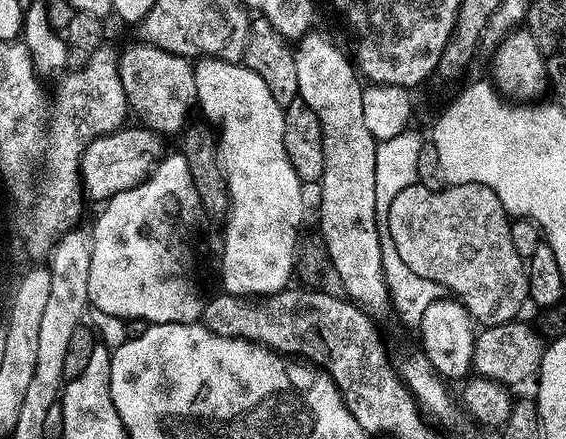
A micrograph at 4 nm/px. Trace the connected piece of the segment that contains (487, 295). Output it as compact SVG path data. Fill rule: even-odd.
M464 183L454 184L452 186L444 185L441 186L441 191L431 191L428 187L431 186L413 185L404 189L394 197L394 201L390 205L386 216L386 222L388 222L388 231L386 227L386 235L387 238L388 235L392 238L390 247L397 251L398 256L402 257L402 261L404 261L418 277L429 278L430 281L437 282L438 285L444 288L445 292L451 293L459 302L463 303L464 308L472 315L473 320L475 320L477 324L489 325L515 320L517 316L520 315L520 306L526 303L528 299L528 275L526 272L526 263L522 258L521 252L519 250L510 251L510 245L518 245L518 243L514 238L514 234L512 234L511 225L508 224L508 222L510 222L510 216L508 212L504 210L502 201L498 199L492 188L488 188L486 185L482 184Z

